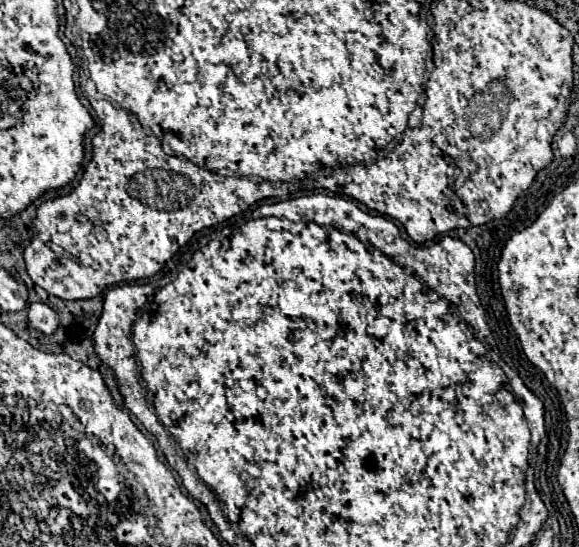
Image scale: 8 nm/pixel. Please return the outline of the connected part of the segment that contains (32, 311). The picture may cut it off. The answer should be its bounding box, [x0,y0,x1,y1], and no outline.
[28,303,58,335]

